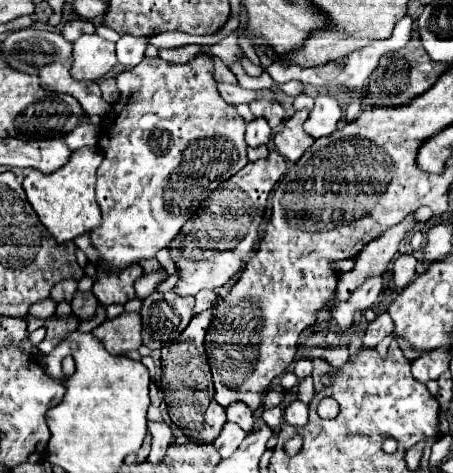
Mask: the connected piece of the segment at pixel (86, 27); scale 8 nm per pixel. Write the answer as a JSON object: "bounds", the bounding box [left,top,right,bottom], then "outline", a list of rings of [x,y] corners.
{"bounds":[63,18,95,42],"outline":[[[75,18],[75,20],[69,20],[63,24],[65,40],[75,42],[81,34],[95,34],[95,26],[89,20],[81,20],[81,18]]]}

